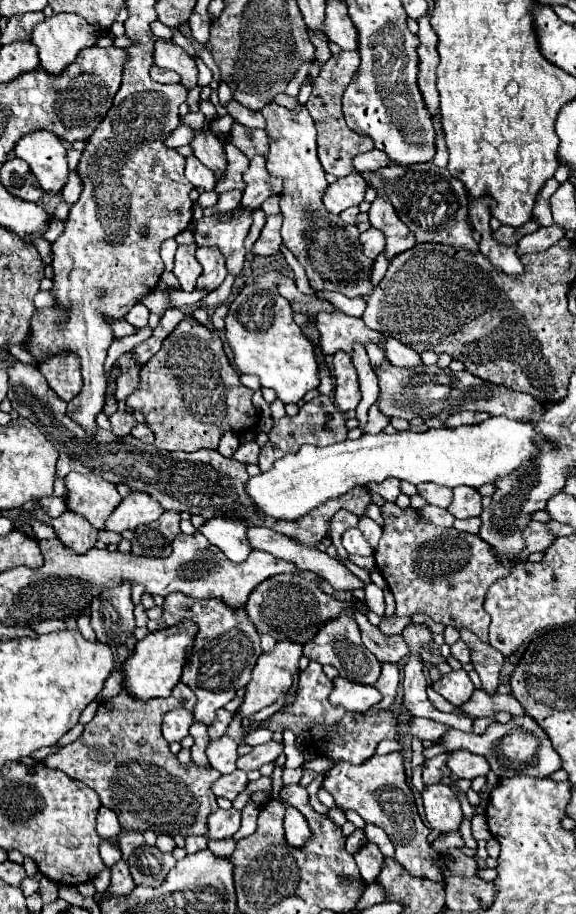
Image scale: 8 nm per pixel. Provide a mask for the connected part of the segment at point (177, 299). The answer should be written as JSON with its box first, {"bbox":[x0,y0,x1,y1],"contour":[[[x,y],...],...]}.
{"bbox":[168,288,207,308],"contour":[[[195,288],[192,292],[183,290],[168,291],[168,298],[173,307],[182,308],[188,306],[197,306],[197,304],[207,295],[207,291]]]}

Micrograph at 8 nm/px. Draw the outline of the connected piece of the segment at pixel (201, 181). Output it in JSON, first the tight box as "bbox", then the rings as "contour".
{"bbox":[186,156,216,190],"contour":[[[196,156],[186,158],[186,178],[196,188],[204,188],[204,190],[214,190],[214,184],[216,184],[214,172],[210,168],[206,168]]]}

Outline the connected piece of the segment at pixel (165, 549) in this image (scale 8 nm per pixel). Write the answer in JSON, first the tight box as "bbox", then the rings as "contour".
{"bbox":[132,512,180,556],"contour":[[[164,512],[158,520],[148,524],[142,532],[134,530],[132,552],[136,556],[168,556],[172,552],[170,544],[180,534],[180,514]]]}

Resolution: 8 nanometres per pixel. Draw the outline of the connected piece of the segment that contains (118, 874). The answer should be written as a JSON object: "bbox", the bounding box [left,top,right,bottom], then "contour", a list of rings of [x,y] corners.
{"bbox":[100,860,134,898],"contour":[[[118,860],[112,866],[112,880],[110,886],[104,890],[104,894],[100,898],[110,898],[110,896],[128,896],[134,890],[134,880],[130,876],[128,864],[124,860]]]}

